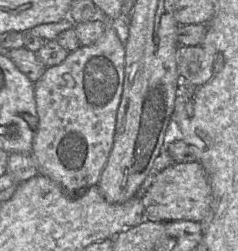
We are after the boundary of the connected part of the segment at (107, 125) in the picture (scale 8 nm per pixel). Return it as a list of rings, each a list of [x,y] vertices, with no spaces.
[[[120,18],[116,20],[105,20],[105,30],[103,35],[93,45],[80,46],[75,51],[69,52],[63,62],[56,66],[47,67],[44,74],[34,83],[34,93],[36,110],[38,115],[38,126],[34,133],[32,141],[32,150],[30,154],[33,156],[36,166],[38,168],[38,174],[44,175],[61,186],[64,192],[72,197],[80,197],[88,188],[98,185],[101,173],[107,163],[108,157],[113,147],[115,127],[116,127],[116,115],[118,107],[121,101],[123,93],[124,75],[125,75],[125,44],[118,34],[118,27],[122,32],[128,31],[126,23]]]

